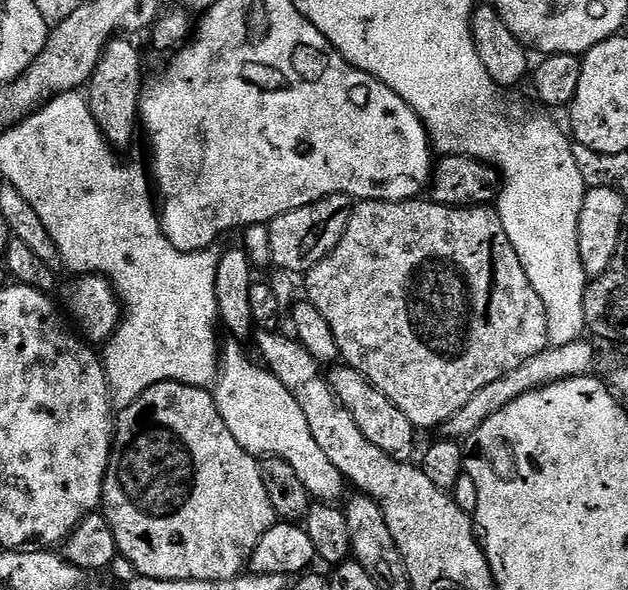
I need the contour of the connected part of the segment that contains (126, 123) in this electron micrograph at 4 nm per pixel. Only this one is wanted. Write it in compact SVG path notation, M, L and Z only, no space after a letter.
M118 36L107 44L97 70L87 84L90 113L112 149L127 147L139 126L139 102L145 87L143 62L138 48L128 37Z

